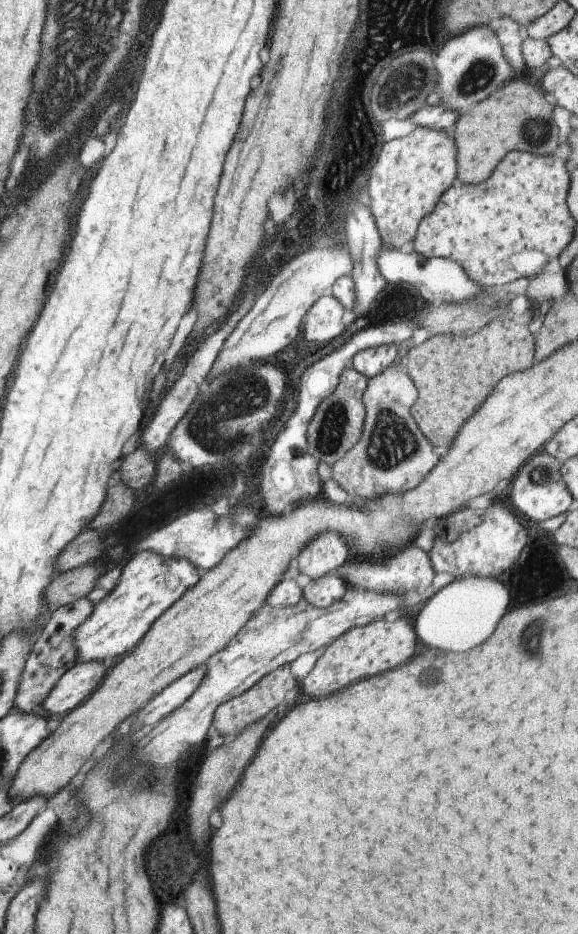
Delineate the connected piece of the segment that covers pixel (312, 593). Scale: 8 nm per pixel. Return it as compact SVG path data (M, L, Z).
M325 575L312 581L302 590L302 598L311 604L311 607L323 609L343 598L349 588L344 580L337 576Z

